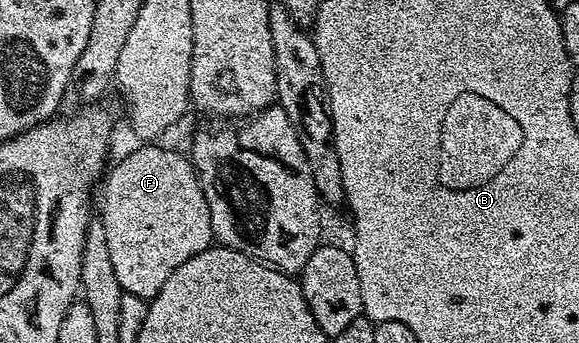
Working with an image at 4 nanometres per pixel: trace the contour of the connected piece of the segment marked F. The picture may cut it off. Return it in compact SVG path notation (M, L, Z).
M149 142L138 146L127 158L114 163L104 177L104 184L99 218L103 222L103 230L107 230L111 267L119 278L122 292L150 301L155 294L159 294L159 290L163 290L163 282L167 282L167 278L171 278L171 274L175 274L175 270L179 270L187 258L195 258L195 254L207 250L214 243L207 198L197 180L193 161L184 152L165 149Z

